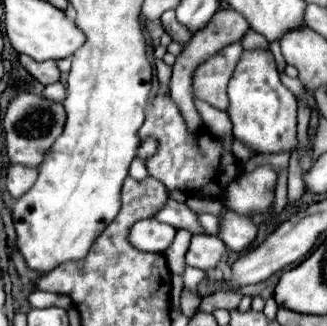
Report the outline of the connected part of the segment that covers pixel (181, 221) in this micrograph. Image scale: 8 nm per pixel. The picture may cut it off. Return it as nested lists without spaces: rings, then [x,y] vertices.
[[[169,198],[169,200],[165,202],[165,206],[155,214],[155,218],[157,218],[159,222],[165,222],[165,224],[177,228],[177,230],[185,228],[185,230],[189,230],[191,234],[201,234],[201,232],[203,232],[203,228],[201,228],[199,222],[197,222],[197,214],[193,214],[193,212],[187,208],[187,204],[179,204],[179,202],[171,200],[171,198]]]

